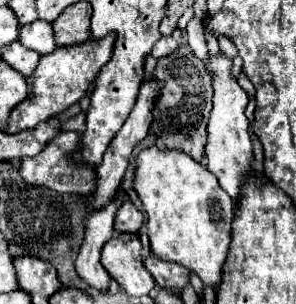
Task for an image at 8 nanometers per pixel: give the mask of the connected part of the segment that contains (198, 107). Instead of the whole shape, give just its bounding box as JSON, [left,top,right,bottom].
[152,44,210,162]

